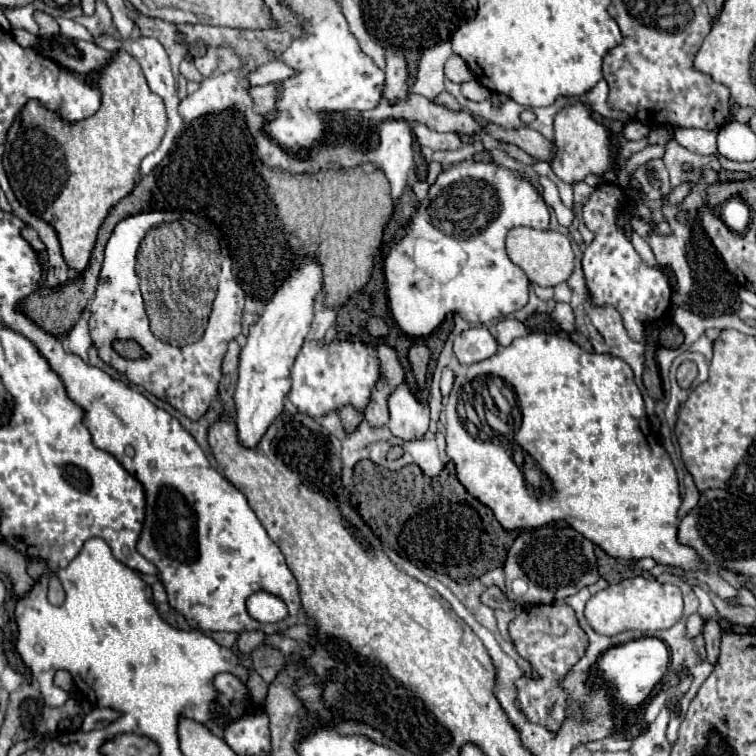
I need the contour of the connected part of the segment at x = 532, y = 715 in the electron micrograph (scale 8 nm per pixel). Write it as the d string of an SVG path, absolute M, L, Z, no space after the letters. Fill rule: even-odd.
M554 603L552 605L532 605L532 607L520 611L520 615L510 623L508 631L510 631L512 643L518 651L518 655L524 657L538 675L538 677L522 675L516 681L516 689L518 689L516 705L520 707L520 711L526 715L526 719L530 723L538 723L546 729L552 729L552 733L554 733L566 721L566 711L568 711L568 701L570 701L570 695L562 687L562 681L568 675L570 667L584 653L588 639L586 639L584 631L580 629L574 611L568 605L554 605Z

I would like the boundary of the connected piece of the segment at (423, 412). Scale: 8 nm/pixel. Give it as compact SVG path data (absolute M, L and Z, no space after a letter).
M406 381L396 385L394 391L388 395L388 409L390 409L390 431L396 437L404 441L414 441L428 431L430 421L428 403L418 401Z

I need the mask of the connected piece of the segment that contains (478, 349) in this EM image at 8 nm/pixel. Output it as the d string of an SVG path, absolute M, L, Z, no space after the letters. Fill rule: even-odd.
M470 327L454 339L454 355L462 365L472 365L492 357L498 351L496 337L488 327Z

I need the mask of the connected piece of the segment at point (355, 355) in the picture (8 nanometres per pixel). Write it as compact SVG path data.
M334 339L330 343L324 341L304 341L292 369L292 389L288 393L290 403L310 417L324 417L328 413L338 413L342 407L354 407L364 413L372 391L382 379L378 351L370 343L352 341L352 339Z

